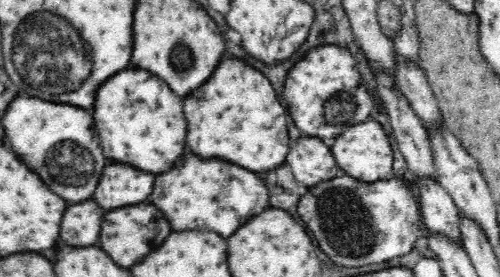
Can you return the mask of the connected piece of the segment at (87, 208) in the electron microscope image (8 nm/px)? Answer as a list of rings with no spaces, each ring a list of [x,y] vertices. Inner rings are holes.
[[[92,198],[69,205],[62,220],[62,240],[70,247],[89,247],[97,244],[103,216],[106,212]]]

